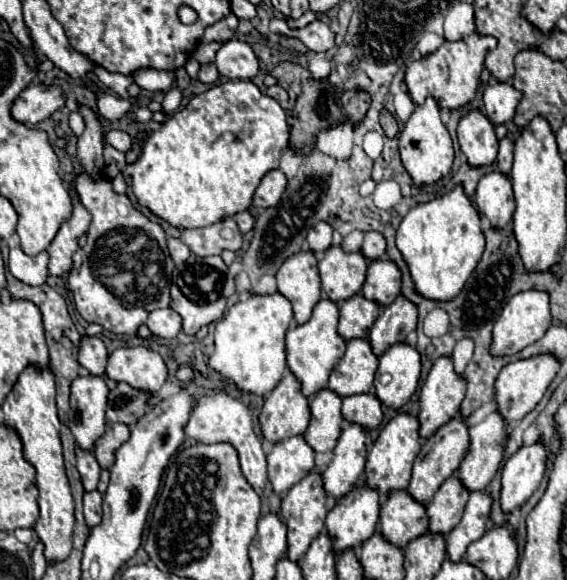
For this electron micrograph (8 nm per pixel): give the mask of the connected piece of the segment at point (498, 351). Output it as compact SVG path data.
M529 289L513 295L509 303L505 305L503 313L499 315L495 327L493 327L493 355L515 355L523 347L535 343L545 335L545 331L551 325L551 307L549 307L549 293L539 289Z

